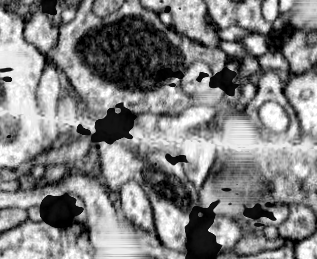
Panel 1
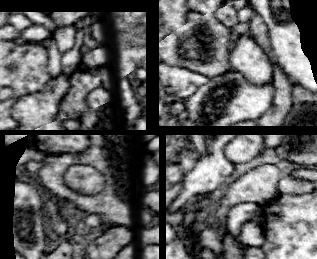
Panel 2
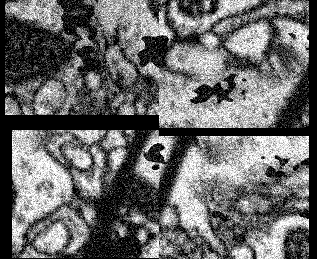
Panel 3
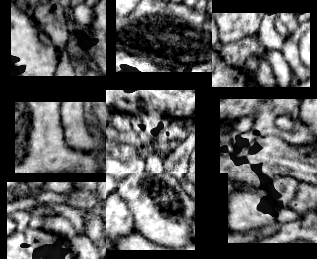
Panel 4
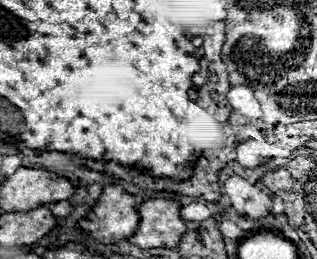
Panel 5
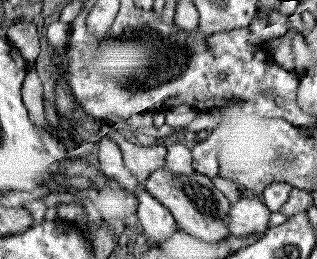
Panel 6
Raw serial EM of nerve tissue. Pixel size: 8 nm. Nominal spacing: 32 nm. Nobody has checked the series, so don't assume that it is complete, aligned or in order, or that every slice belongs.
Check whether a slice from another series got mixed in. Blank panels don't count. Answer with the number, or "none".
5

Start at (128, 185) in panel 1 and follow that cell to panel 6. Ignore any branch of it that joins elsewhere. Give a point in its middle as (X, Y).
(159, 224)

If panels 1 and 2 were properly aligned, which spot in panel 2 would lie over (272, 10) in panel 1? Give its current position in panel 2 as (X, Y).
(33, 32)

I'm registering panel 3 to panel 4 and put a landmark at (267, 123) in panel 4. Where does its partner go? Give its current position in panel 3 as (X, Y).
(99, 159)

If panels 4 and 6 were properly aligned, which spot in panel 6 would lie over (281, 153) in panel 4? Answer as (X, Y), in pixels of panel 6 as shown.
(285, 135)

